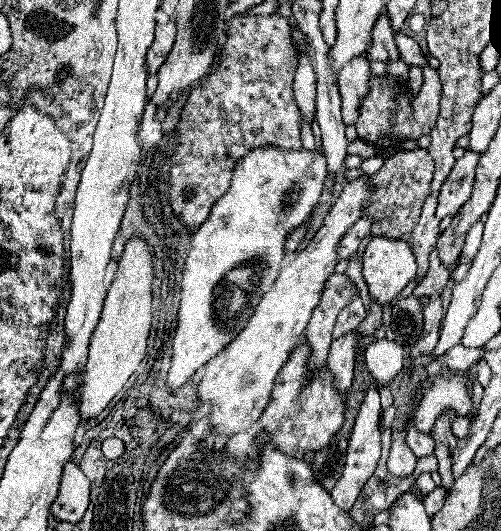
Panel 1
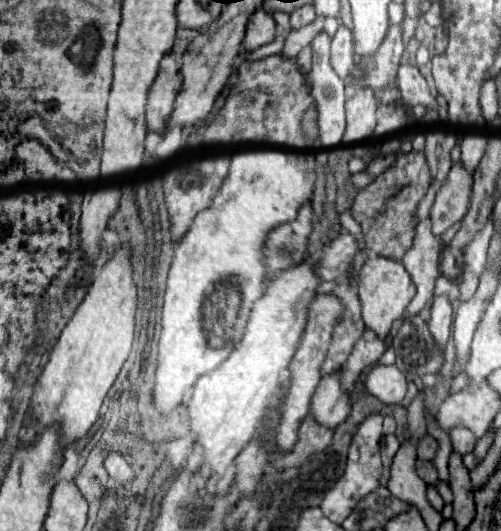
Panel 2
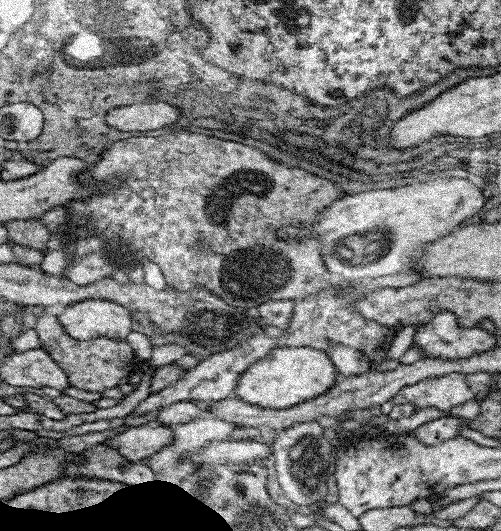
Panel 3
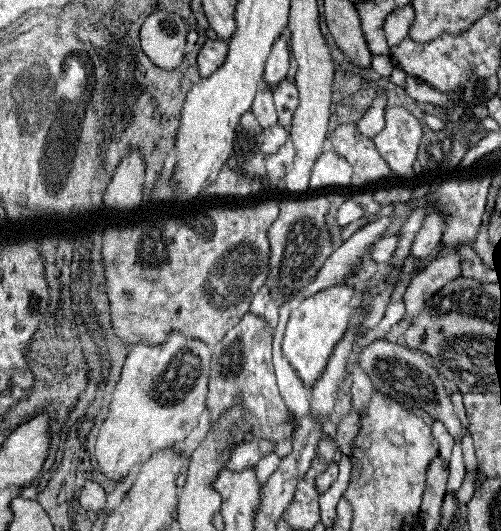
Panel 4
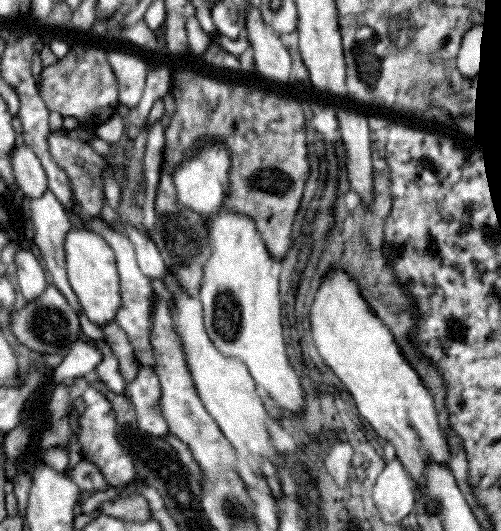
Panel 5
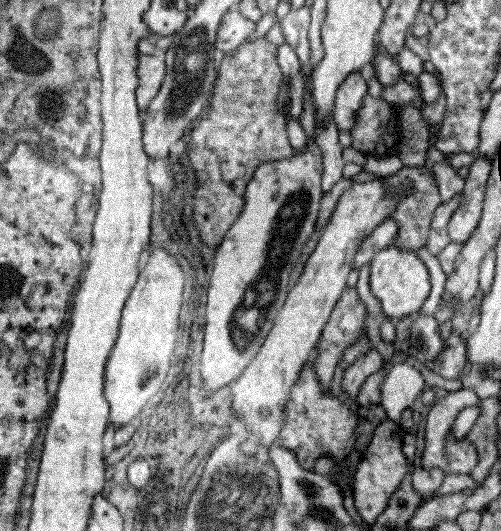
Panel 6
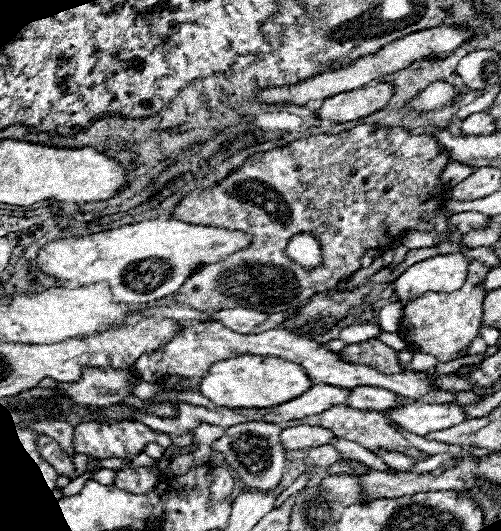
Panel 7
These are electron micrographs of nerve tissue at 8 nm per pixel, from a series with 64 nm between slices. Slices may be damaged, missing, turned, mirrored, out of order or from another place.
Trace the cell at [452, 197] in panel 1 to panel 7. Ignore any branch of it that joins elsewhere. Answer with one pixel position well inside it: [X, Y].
[367, 398]

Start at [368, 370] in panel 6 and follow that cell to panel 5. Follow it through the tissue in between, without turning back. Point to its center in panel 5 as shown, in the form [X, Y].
[145, 391]

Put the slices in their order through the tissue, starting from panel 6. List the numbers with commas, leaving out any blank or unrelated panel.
6, 1, 2, 5, 7, 3, 4

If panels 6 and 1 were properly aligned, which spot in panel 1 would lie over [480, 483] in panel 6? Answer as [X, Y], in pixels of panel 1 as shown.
[444, 467]

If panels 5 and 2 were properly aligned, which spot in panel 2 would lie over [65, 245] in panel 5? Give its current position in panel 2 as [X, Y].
[405, 278]

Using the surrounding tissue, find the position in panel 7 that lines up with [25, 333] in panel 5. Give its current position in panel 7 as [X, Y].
[255, 470]

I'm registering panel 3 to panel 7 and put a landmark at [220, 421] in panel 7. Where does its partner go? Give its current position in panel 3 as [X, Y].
[325, 409]

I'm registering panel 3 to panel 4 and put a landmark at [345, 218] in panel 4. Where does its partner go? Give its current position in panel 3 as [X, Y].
[167, 358]

